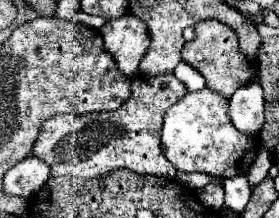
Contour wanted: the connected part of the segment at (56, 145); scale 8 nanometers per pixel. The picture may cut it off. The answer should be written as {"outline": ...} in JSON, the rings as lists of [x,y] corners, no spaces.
{"outline":[[[138,74],[132,78],[132,98],[122,108],[82,116],[54,116],[44,122],[32,154],[50,164],[52,176],[76,176],[88,180],[114,168],[130,168],[138,174],[176,178],[176,170],[162,156],[160,128],[166,110],[186,92],[186,86],[180,84],[180,80],[176,80],[172,74]]]}

